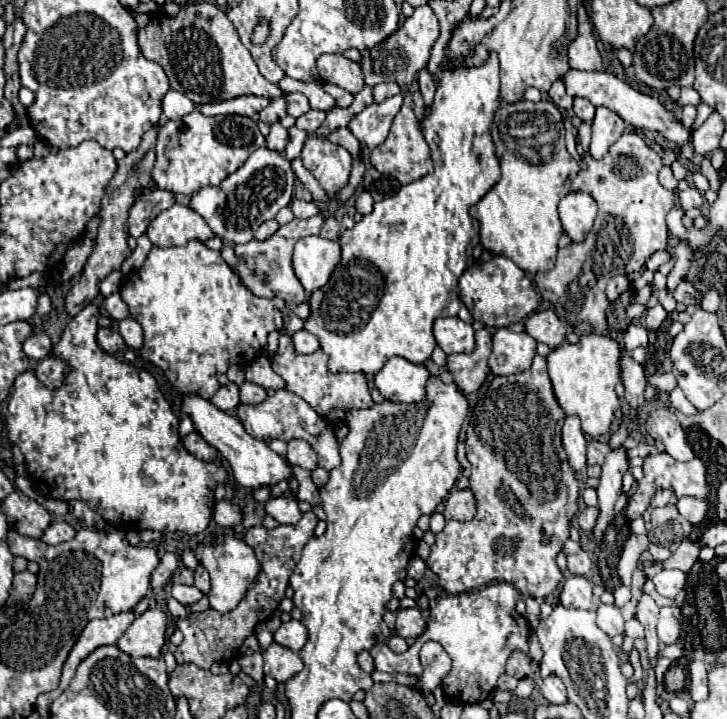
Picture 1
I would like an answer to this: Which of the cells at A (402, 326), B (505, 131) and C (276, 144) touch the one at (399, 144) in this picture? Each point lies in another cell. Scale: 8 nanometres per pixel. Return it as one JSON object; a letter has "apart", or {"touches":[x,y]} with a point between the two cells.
{"A":{"touches":[430,157]},"B":"apart","C":"apart"}

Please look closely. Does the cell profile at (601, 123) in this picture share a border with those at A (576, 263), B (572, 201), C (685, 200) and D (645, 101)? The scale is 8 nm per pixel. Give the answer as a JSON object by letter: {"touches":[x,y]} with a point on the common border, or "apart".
{"A":{"touches":[609,147]},"B":"apart","C":"apart","D":{"touches":[613,112]}}

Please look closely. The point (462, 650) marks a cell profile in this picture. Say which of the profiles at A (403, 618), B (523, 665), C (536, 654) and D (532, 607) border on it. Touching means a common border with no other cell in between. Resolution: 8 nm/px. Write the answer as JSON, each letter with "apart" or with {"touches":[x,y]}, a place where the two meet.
{"A":{"touches":[423,631]},"B":{"touches":[512,653]},"C":{"touches":[527,643]},"D":{"touches":[527,621]}}

